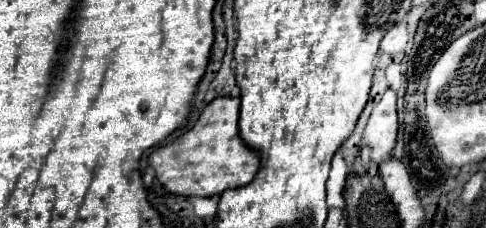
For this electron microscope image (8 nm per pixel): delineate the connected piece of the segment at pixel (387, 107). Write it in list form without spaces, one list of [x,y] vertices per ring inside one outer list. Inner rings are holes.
[[[386,89],[382,101],[374,107],[368,125],[364,129],[362,147],[370,145],[372,163],[380,165],[384,157],[388,157],[396,143],[396,131],[398,131],[398,117],[396,117],[396,91]]]

